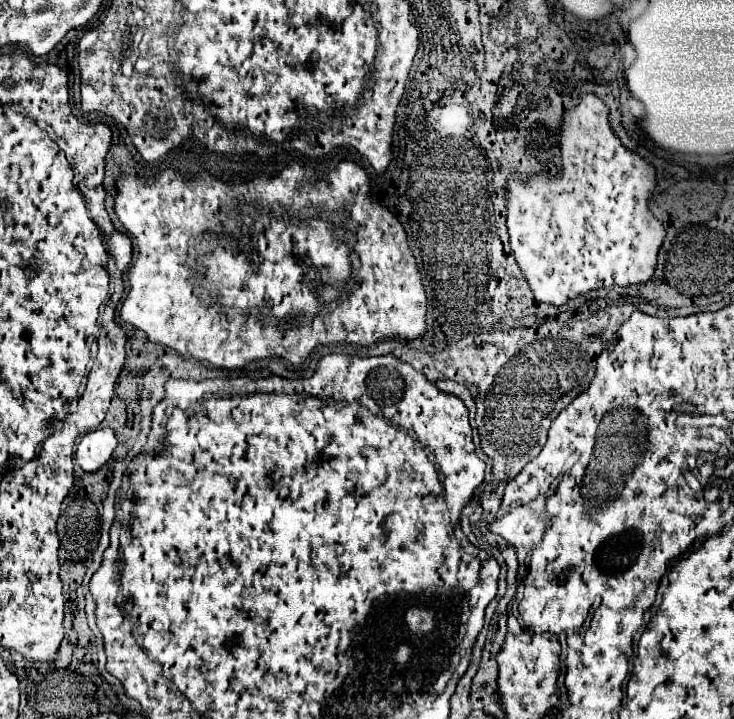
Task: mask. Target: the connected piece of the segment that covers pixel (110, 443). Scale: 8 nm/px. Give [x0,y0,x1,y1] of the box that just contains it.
[75,427,117,473]

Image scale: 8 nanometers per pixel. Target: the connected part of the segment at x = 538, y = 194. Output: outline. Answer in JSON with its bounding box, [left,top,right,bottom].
[505,93,665,305]

